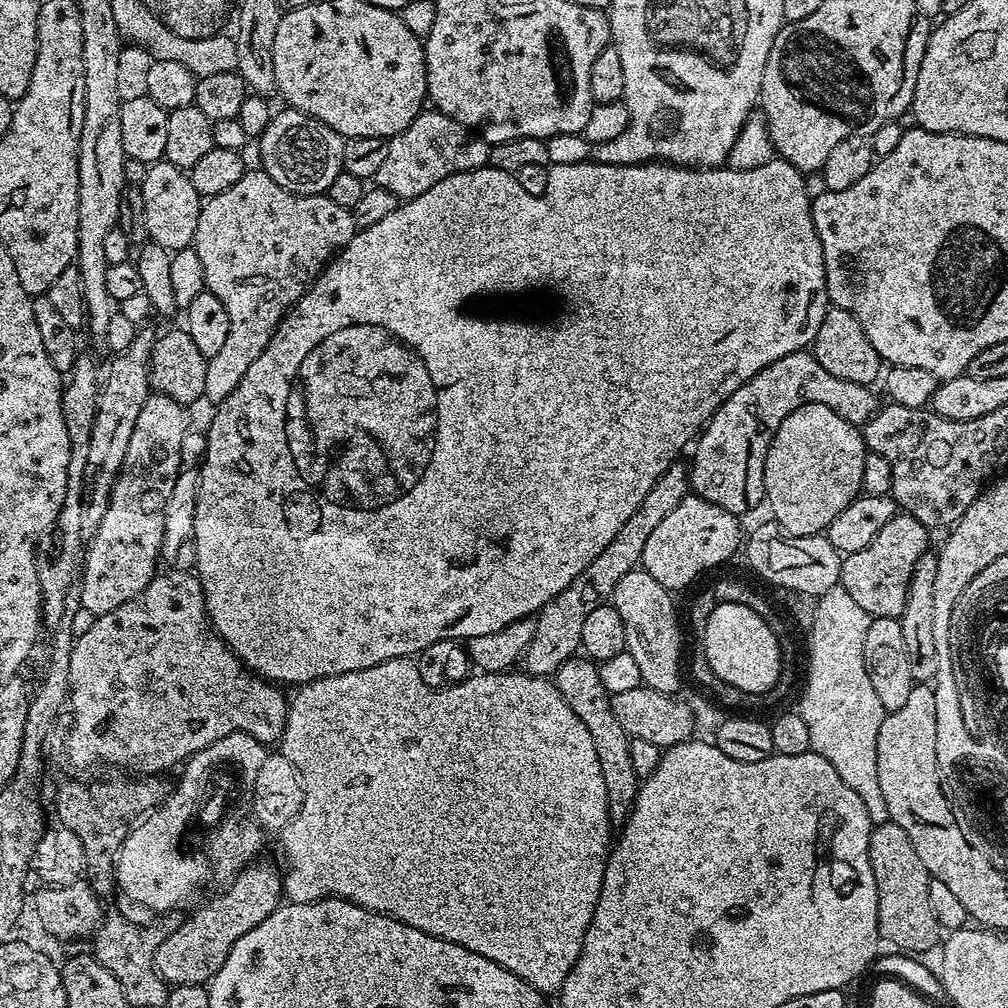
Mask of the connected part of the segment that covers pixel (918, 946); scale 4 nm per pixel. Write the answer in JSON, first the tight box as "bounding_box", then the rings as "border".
{"bounding_box":[870,822,942,954],"border":[[[885,822],[873,827],[870,834],[870,870],[874,870],[874,882],[878,886],[878,930],[881,941],[891,946],[897,953],[922,954],[932,947],[935,949],[942,940],[940,923],[934,918],[934,910],[930,910],[930,886],[926,866],[922,866],[922,858],[914,854],[914,842],[906,835],[902,826]]]}

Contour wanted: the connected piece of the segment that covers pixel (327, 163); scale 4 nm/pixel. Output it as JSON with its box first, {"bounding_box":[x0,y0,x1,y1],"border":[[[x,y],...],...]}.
{"bounding_box":[258,107,345,196],"border":[[[285,107],[284,112],[277,111],[266,130],[258,137],[262,170],[278,186],[290,190],[299,196],[319,196],[327,193],[330,182],[344,171],[342,150],[345,137],[340,136],[330,126],[310,118],[297,108]]]}

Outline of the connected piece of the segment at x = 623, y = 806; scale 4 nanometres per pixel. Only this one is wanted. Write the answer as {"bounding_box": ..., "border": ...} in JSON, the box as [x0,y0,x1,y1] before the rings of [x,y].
{"bounding_box":[554,658,642,822],"border":[[[587,658],[570,659],[557,670],[554,683],[562,698],[566,698],[566,706],[570,706],[570,710],[582,718],[586,730],[590,730],[594,750],[598,750],[598,766],[602,766],[602,782],[606,782],[608,817],[614,822],[627,820],[642,780],[634,774],[634,762],[630,762],[630,738],[626,730],[622,730],[618,718],[614,718],[612,698],[606,686],[602,686],[599,667]]]}

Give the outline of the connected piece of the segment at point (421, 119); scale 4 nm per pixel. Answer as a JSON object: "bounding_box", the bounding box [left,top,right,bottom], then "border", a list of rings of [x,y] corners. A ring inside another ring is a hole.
{"bounding_box":[374,110,489,202],"border":[[[421,110],[406,130],[388,140],[386,162],[374,177],[375,187],[390,190],[397,201],[403,202],[426,194],[434,182],[442,182],[450,174],[469,172],[488,164],[489,144],[472,129],[454,122],[435,110]]]}

